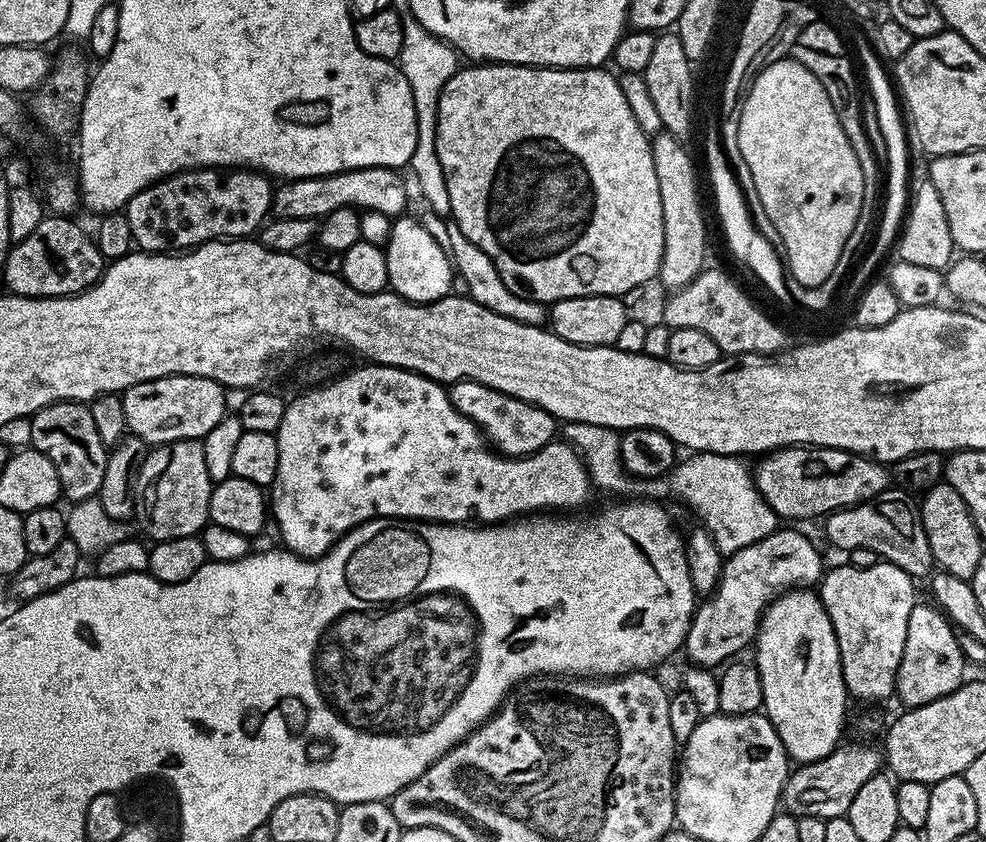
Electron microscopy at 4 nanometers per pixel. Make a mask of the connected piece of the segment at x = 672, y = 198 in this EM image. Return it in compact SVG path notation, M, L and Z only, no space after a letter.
M663 130L656 133L650 140L652 146L652 157L654 158L654 174L658 174L658 194L662 194L662 226L664 227L664 253L662 254L662 262L660 263L660 275L658 277L659 283L664 283L668 290L675 290L683 288L684 285L691 282L699 272L704 271L706 261L704 255L708 252L708 232L704 229L704 212L700 209L700 188L696 185L696 168L692 165L692 156L683 148L681 141L677 137L670 135L670 133Z

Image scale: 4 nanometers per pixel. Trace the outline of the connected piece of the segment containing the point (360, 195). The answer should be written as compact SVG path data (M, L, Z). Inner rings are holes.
M355 168L333 176L315 176L281 183L272 194L271 215L275 219L312 219L319 221L334 210L355 208L378 210L391 216L405 215L408 188L399 171L394 168ZM281 187L281 188L280 188Z

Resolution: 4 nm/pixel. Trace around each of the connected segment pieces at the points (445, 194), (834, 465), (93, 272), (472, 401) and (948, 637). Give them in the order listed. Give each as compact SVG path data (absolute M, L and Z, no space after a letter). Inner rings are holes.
M411 18L402 24L402 48L398 66L410 82L410 94L414 94L414 110L418 118L418 146L414 146L414 154L410 165L410 173L416 179L424 200L445 218L451 217L450 190L446 190L446 174L442 170L442 162L438 162L438 146L436 145L436 115L438 114L438 98L442 94L442 86L450 82L450 78L458 70L458 53L447 40L440 40L426 26L422 26Z
M801 446L799 448L779 448L777 452L769 452L763 457L764 460L757 468L754 468L754 479L756 481L756 489L762 494L762 498L776 511L777 517L781 521L790 522L786 520L794 520L793 522L801 521L815 521L816 516L819 518L827 517L829 514L839 512L840 509L853 508L859 504L865 504L868 501L872 501L876 497L883 494L884 491L890 488L890 472L888 472L883 463L879 460L871 460L868 456L859 456L853 452L847 452L846 450L838 450L837 448L810 448L807 446Z
M45 215L42 222L25 240L9 247L8 258L2 266L4 284L13 296L79 296L92 287L104 274L106 259L97 241L87 236L67 216Z
M457 380L448 388L448 397L462 415L476 424L488 443L502 456L529 456L557 439L558 421L555 416L542 410L542 406L522 402L522 398L482 386L482 382Z
M916 603L914 610L910 610L910 622L906 622L906 646L902 650L894 693L895 699L900 699L905 709L946 698L946 694L958 690L966 680L966 659L958 644L957 629L939 608L927 603Z

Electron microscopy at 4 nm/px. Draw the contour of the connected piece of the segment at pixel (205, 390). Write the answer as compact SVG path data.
M167 376L166 378L154 378L150 382L142 382L141 384L135 384L126 389L122 393L122 399L125 406L125 422L127 424L127 431L133 436L137 436L138 439L144 440L148 446L155 446L157 444L169 444L175 440L198 440L203 441L206 434L210 434L210 430L214 430L214 426L218 426L218 422L222 422L222 418L226 415L226 409L224 408L228 404L226 397L226 389L224 385L214 382L210 378L198 378L197 376Z

